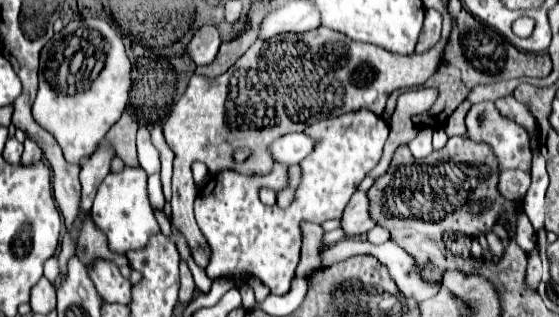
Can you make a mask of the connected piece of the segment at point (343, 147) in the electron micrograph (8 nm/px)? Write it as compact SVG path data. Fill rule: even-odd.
M370 110L322 120L308 126L304 132L308 136L322 136L322 140L314 152L300 162L302 184L296 190L290 208L266 206L258 200L260 188L284 190L288 186L288 166L280 166L280 162L274 162L272 172L266 176L246 176L236 170L222 170L220 174L214 174L208 188L204 186L196 196L196 222L212 248L208 278L244 282L254 276L266 284L272 294L288 294L302 252L301 222L322 224L330 218L340 218L358 184L380 162L382 146L388 138L386 122Z

